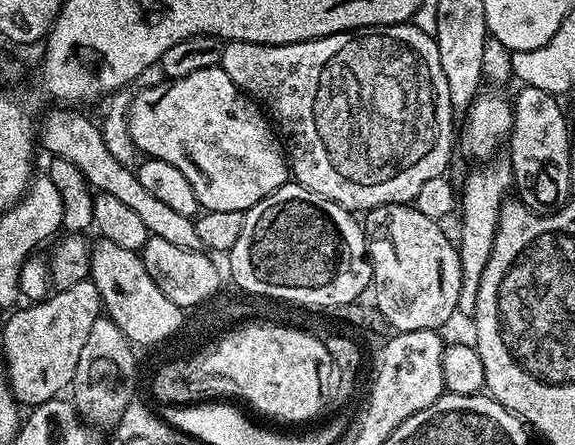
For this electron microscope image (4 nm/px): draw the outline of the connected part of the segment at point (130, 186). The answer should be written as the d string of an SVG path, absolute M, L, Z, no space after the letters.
M66 107L50 112L38 127L39 144L55 158L73 163L80 171L87 184L97 192L110 194L125 203L143 220L147 232L185 249L201 248L199 236L196 233L194 220L191 217L179 215L172 207L165 206L160 199L153 198L141 186L137 174L127 165L113 158L104 144L101 128L94 124L82 112Z

